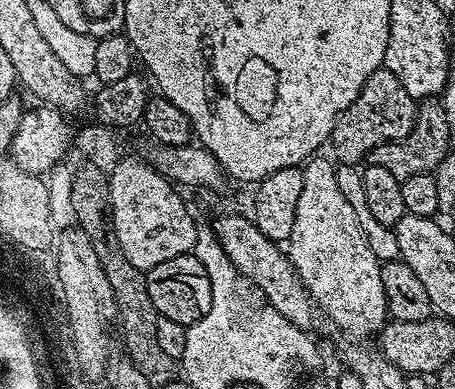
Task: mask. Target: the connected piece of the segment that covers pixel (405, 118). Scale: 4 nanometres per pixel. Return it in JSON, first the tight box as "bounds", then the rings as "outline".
{"bounds":[330,66,417,164],"outline":[[[381,66],[362,86],[358,98],[336,120],[330,137],[331,155],[344,164],[356,164],[360,159],[371,157],[379,144],[395,142],[411,129],[416,119],[417,101],[406,94],[406,86],[394,78],[394,74]]]}

